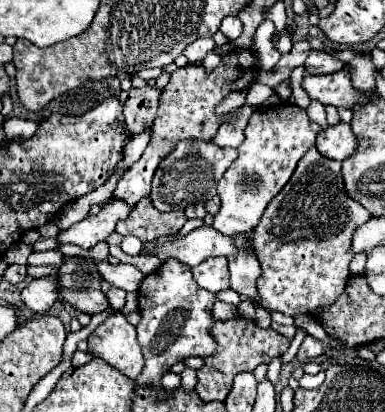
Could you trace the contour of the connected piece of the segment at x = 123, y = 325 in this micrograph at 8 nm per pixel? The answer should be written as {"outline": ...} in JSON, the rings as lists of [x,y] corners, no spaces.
{"outline":[[[120,311],[112,313],[92,331],[88,337],[88,353],[104,359],[114,369],[122,371],[130,381],[136,381],[144,367],[144,355],[136,339],[136,329]]]}

